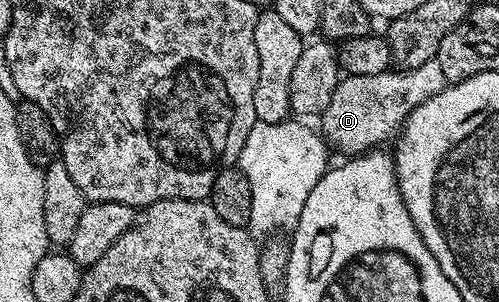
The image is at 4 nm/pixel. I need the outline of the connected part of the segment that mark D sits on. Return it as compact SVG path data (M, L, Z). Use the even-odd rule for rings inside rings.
M435 60L426 64L418 64L418 68L401 70L389 68L378 72L378 76L341 77L334 88L334 96L330 96L330 104L319 115L319 133L333 151L343 156L363 154L379 147L388 137L399 131L404 122L430 96L438 96L445 86L449 85L446 75L442 73L442 64Z

